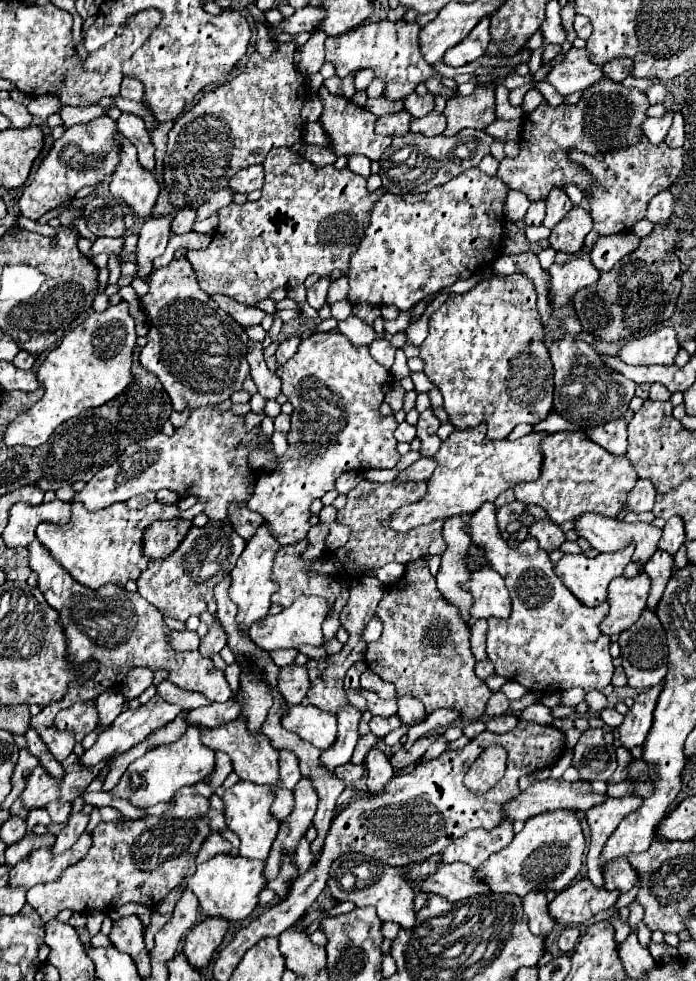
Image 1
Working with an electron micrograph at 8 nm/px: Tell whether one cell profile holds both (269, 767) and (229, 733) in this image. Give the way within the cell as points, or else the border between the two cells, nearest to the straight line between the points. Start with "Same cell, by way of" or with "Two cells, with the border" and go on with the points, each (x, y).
Same cell, by way of (252, 745)

